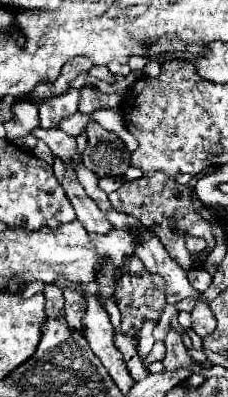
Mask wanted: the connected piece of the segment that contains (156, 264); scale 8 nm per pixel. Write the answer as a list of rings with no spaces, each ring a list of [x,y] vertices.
[[[150,237],[150,245],[138,249],[138,259],[144,263],[144,269],[148,273],[160,275],[164,279],[164,291],[168,293],[166,301],[170,305],[196,295],[188,283],[186,271],[164,251],[164,245],[158,237]]]

